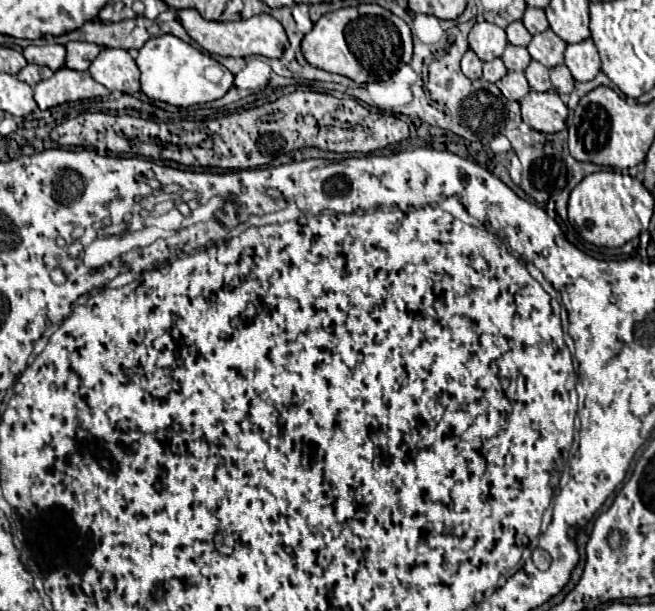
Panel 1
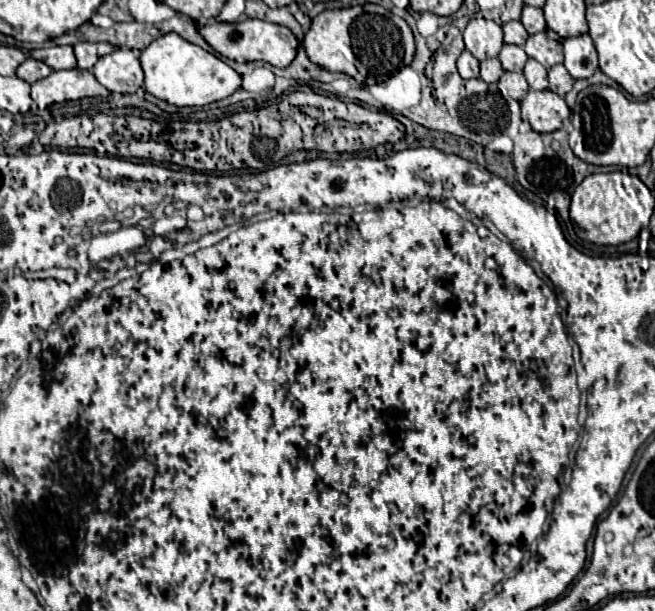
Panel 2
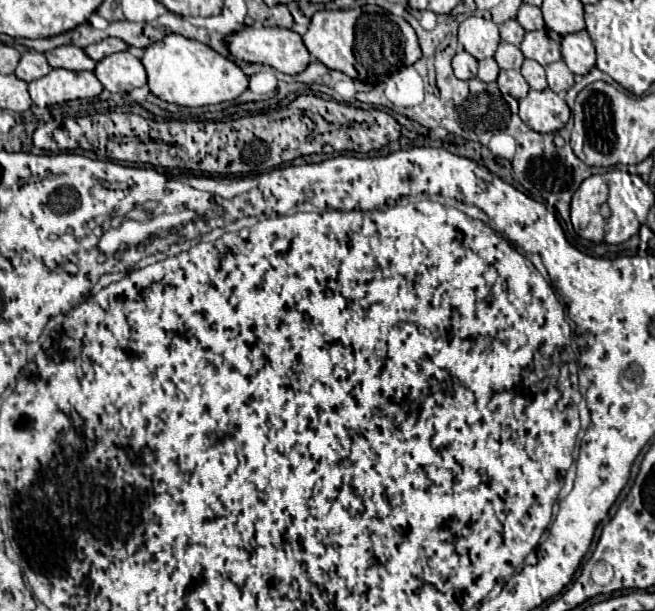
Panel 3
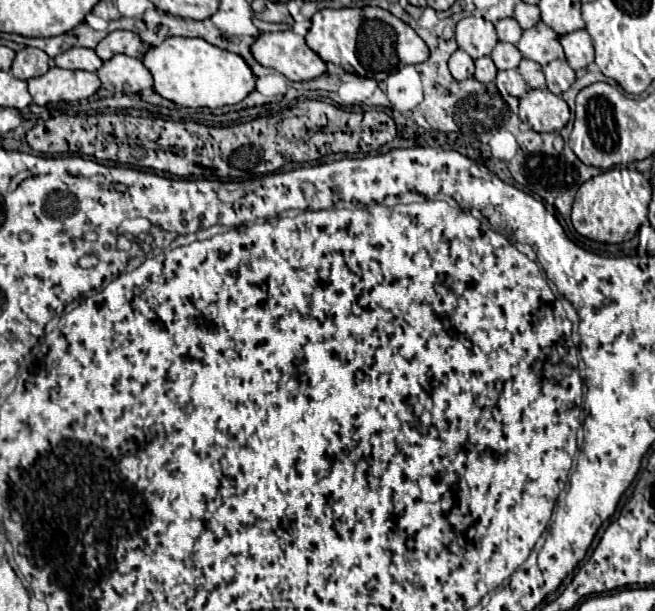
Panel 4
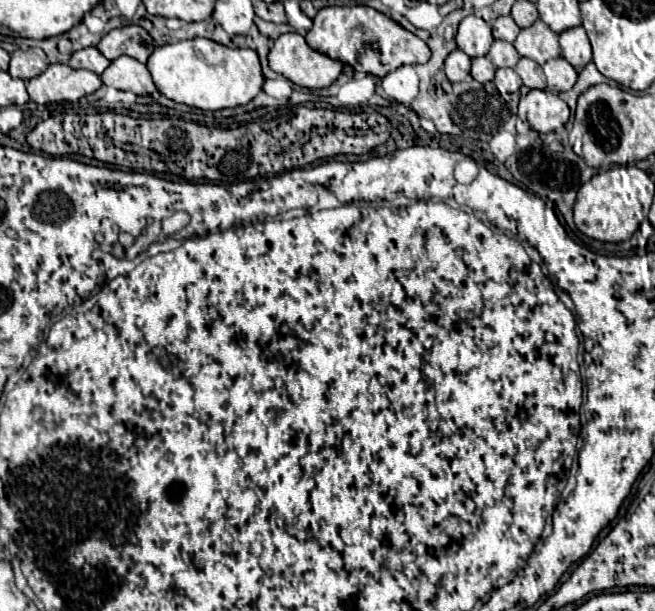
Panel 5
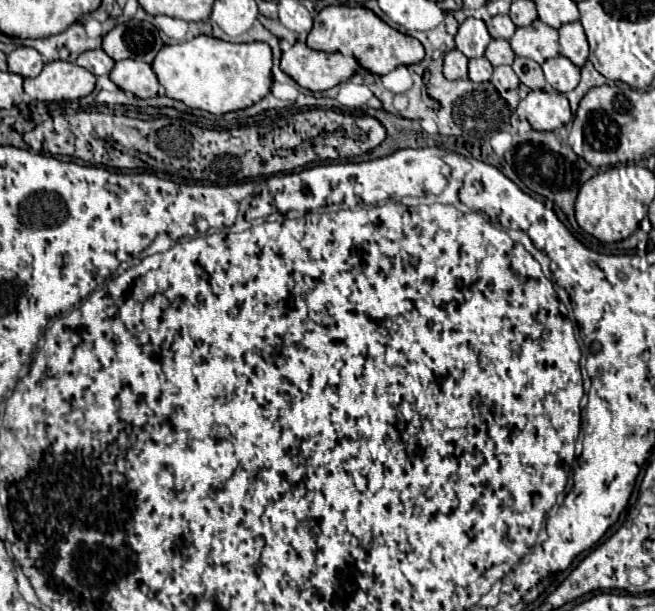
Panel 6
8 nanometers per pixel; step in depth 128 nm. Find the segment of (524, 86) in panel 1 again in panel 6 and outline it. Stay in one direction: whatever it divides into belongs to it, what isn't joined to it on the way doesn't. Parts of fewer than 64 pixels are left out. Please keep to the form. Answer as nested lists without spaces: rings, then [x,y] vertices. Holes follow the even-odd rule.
[[[498,66],[498,68],[494,68],[494,74],[492,74],[492,80],[490,82],[498,88],[498,92],[516,90],[520,86],[520,80],[514,74],[512,66]]]

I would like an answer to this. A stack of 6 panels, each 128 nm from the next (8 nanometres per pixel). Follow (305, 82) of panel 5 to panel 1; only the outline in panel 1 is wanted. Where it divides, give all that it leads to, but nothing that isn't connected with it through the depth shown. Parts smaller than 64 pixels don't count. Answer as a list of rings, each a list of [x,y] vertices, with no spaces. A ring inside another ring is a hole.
[[[184,8],[184,10],[176,10],[176,16],[180,18],[180,24],[190,34],[190,38],[216,56],[240,58],[240,56],[260,54],[266,58],[280,58],[284,48],[288,48],[288,38],[282,24],[270,14],[258,14],[252,16],[250,20],[238,20],[238,22],[208,22],[196,10]]]

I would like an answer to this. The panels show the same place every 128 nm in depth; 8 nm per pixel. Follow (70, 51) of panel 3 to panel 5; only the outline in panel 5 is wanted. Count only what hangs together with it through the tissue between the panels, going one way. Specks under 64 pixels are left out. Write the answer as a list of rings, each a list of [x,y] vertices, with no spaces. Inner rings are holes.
[[[82,48],[78,52],[72,54],[72,58],[68,60],[70,68],[86,68],[96,72],[98,76],[108,68],[110,60],[106,60],[98,48]]]

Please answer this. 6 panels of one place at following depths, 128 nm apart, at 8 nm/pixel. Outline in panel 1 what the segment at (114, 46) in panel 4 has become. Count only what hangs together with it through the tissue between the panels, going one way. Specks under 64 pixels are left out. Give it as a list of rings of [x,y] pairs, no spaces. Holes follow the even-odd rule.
[[[68,42],[66,44],[66,68],[70,70],[88,70],[90,62],[98,56],[100,46],[88,42]]]

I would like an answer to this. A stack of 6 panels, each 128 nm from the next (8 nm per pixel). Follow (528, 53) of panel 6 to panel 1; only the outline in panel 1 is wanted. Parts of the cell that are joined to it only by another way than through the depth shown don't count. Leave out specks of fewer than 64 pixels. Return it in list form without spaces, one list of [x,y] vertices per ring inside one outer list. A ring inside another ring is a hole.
[[[552,30],[536,34],[528,46],[530,56],[534,60],[538,60],[540,64],[544,64],[546,68],[562,64],[564,62],[564,50],[566,50],[566,42],[562,38],[558,38]]]

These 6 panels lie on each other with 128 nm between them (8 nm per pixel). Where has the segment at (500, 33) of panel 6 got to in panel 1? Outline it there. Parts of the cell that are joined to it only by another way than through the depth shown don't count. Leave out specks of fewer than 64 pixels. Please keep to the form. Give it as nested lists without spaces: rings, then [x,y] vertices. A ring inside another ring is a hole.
[[[512,22],[506,28],[506,34],[508,34],[508,42],[514,46],[528,46],[532,40],[532,34],[524,28],[522,22]]]

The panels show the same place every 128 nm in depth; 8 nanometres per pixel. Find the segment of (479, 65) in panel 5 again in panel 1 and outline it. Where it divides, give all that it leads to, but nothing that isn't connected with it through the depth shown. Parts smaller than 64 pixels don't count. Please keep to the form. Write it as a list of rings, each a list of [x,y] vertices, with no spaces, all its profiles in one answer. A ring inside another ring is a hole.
[[[502,58],[484,62],[484,76],[482,76],[484,80],[488,80],[488,82],[498,82],[504,74],[506,74],[506,66],[504,66]]]

